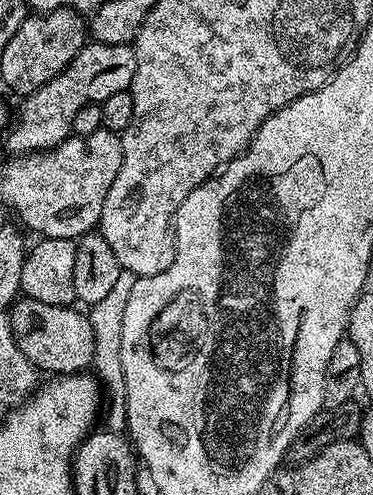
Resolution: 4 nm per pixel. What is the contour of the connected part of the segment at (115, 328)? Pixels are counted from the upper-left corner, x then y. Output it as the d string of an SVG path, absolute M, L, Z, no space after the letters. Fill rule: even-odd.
M121 269L118 274L117 284L109 291L102 300L91 305L88 310L88 321L91 322L91 329L94 330L94 358L93 369L105 396L106 407L104 419L106 418L105 429L110 432L125 433L128 426L128 411L126 410L126 382L122 374L121 362L121 340L122 340L122 317L126 310L127 299L133 289L134 282L138 279L132 272Z

